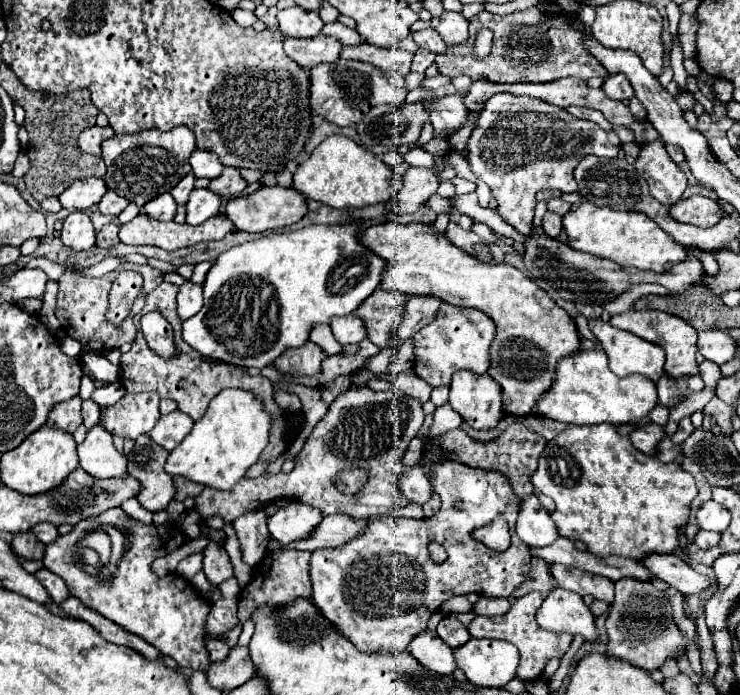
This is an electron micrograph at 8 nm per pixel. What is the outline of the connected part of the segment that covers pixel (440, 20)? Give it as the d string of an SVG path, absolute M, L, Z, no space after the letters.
M444 12L430 20L430 26L442 36L448 46L462 44L468 38L468 20L458 12Z

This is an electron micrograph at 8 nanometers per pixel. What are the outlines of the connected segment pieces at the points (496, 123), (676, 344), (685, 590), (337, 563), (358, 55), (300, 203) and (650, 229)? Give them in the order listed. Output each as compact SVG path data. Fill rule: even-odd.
M496 94L484 108L478 112L476 128L466 144L466 162L470 164L472 172L490 186L492 198L498 200L498 214L514 226L520 234L528 236L532 230L532 222L537 203L538 190L560 190L560 192L574 192L574 176L572 170L580 158L594 154L616 158L620 150L620 140L614 132L600 130L598 124L582 118L574 118L564 108L556 108L554 104L544 104L542 100L530 96L512 96L512 94Z
M630 308L624 314L616 314L610 318L610 324L620 328L620 330L628 330L648 342L660 344L666 350L666 374L672 378L680 378L680 376L688 376L688 374L696 374L698 372L698 364L696 364L696 330L680 320L678 316L670 316L666 312L660 310L636 310Z
M674 554L664 556L644 556L638 560L652 576L664 580L668 586L674 586L682 594L696 594L704 590L710 582L706 576L694 572L686 562L682 562Z
M446 460L444 464L436 464L432 468L434 480L432 486L436 488L442 506L432 518L372 518L364 532L342 546L324 548L312 552L310 560L310 576L312 576L312 600L322 610L322 614L336 626L344 636L348 636L358 650L362 652L400 652L406 650L408 644L426 630L428 618L438 610L444 600L450 600L458 594L476 592L480 596L510 596L526 578L528 568L532 562L530 548L524 546L516 536L516 518L520 512L520 498L512 492L512 484L502 472L472 468L460 462ZM498 516L504 516L510 528L510 546L502 552L484 546L482 542L474 540L472 532L492 524ZM434 540L444 546L448 558L444 562L434 562L428 554L428 542Z
M366 42L356 46L342 46L340 56L346 60L368 62L390 76L406 76L410 72L412 62L412 54L402 48L378 48Z
M262 186L254 194L232 198L226 204L226 216L234 222L236 230L242 230L242 232L264 232L264 230L290 226L298 222L306 212L308 212L306 198L294 188L284 188L284 186Z
M584 202L562 218L562 226L568 234L570 248L588 252L596 258L612 260L624 268L670 272L674 264L686 260L686 248L676 244L668 232L660 230L660 226L654 224L654 220L648 220L648 216L642 212L616 212L610 208L600 208L592 202Z

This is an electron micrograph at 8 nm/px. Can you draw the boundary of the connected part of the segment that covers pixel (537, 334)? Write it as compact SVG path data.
M386 222L378 226L368 226L362 232L360 240L374 254L386 260L386 270L382 276L382 286L386 290L402 292L408 296L440 296L448 304L482 310L494 320L498 332L490 346L492 360L490 360L488 374L502 386L502 404L506 414L514 414L514 416L532 414L536 400L552 386L556 364L564 356L572 356L572 352L580 350L580 334L574 320L568 316L568 312L562 310L532 278L528 278L514 266L480 262L478 258L450 244L444 234L438 234L434 230L434 226L422 226L422 224L406 226L398 222Z

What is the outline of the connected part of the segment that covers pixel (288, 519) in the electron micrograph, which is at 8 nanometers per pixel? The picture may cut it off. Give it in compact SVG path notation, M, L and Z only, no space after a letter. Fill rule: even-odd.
M290 502L288 506L278 508L268 518L268 532L272 538L280 540L282 544L288 544L294 540L308 538L320 520L322 514L318 508L302 502Z

